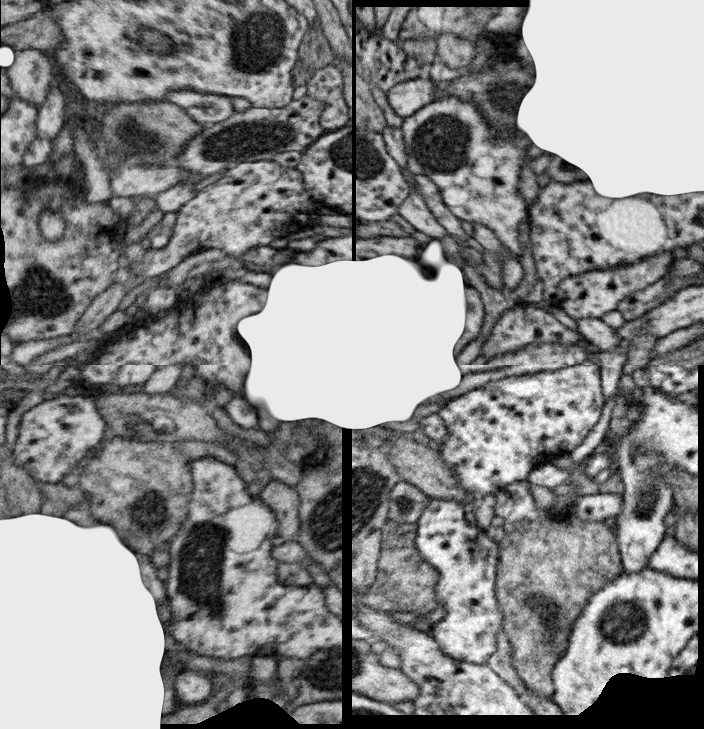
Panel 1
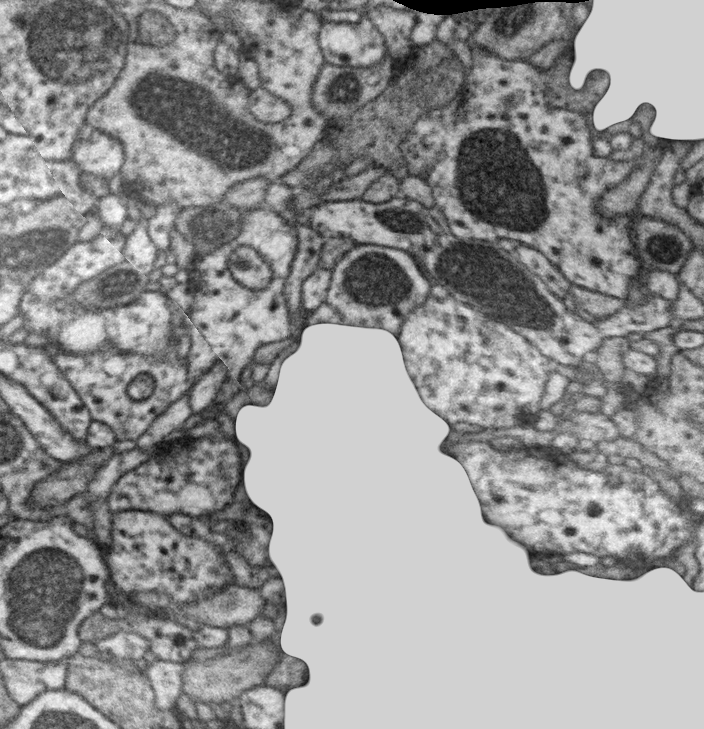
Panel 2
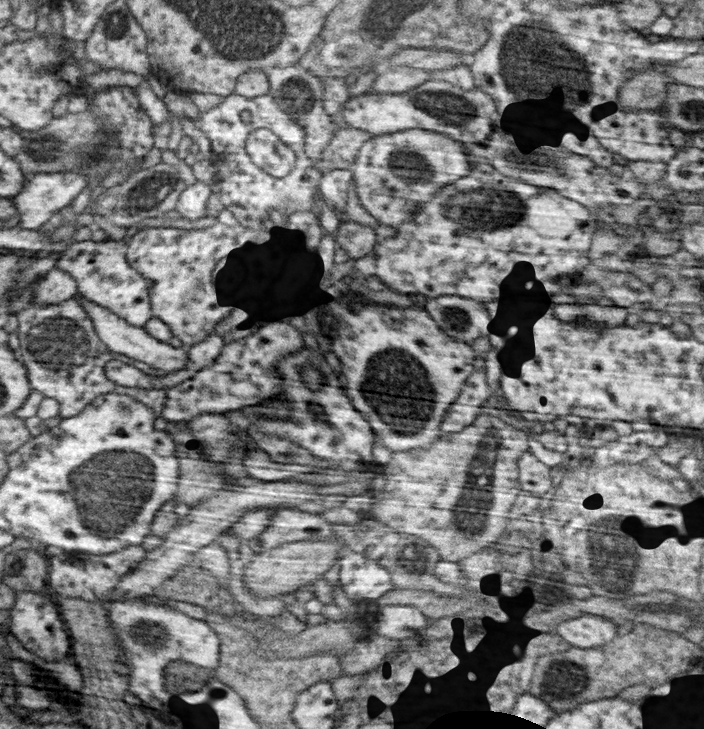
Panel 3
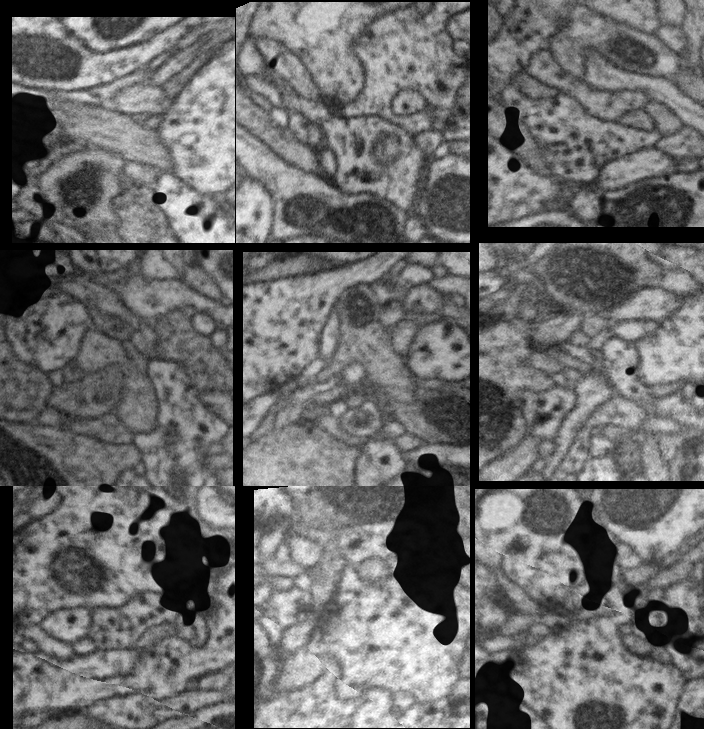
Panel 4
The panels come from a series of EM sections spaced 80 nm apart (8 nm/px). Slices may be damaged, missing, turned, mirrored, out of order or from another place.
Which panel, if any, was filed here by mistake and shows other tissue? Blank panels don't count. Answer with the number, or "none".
none

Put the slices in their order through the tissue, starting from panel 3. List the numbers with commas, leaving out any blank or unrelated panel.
3, 2, 1, 4

